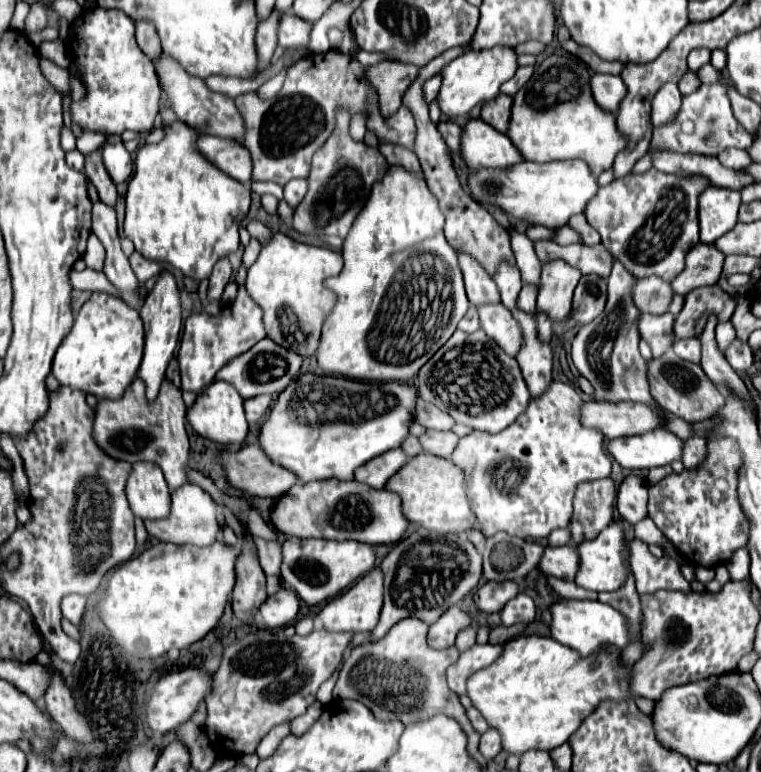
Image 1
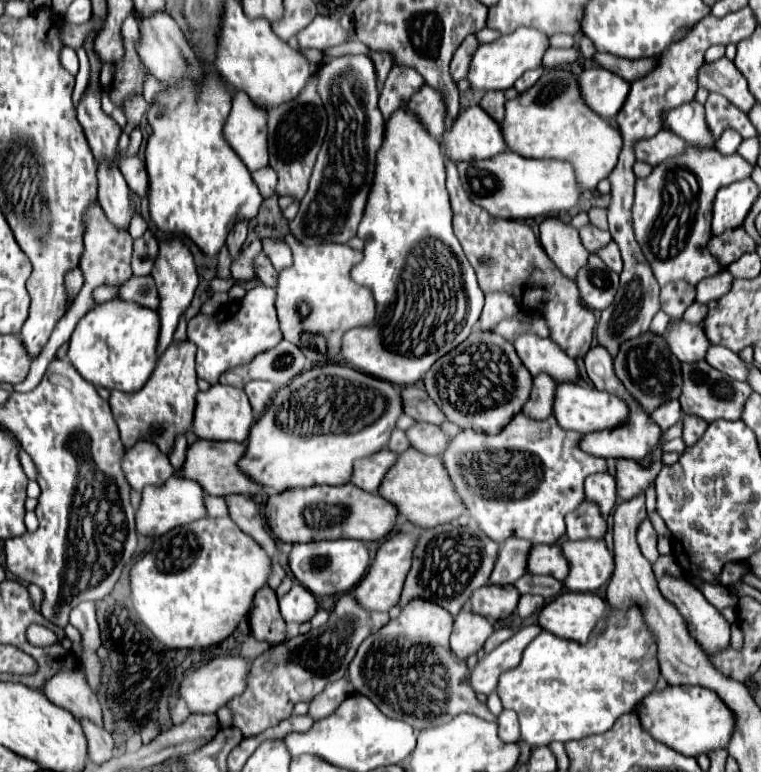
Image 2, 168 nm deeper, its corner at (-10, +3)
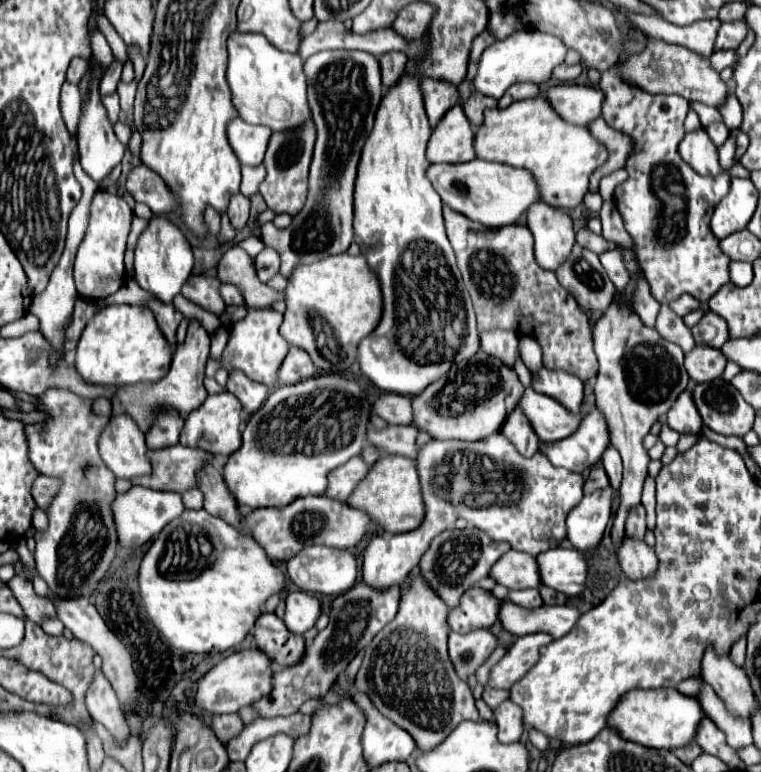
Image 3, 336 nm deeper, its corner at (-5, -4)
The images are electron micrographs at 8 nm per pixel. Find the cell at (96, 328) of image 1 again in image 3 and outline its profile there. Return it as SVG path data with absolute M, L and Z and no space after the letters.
M129 304L107 306L99 310L81 332L75 352L75 368L85 382L99 386L157 382L165 376L165 370L169 370L171 354L171 346L161 334L151 310Z

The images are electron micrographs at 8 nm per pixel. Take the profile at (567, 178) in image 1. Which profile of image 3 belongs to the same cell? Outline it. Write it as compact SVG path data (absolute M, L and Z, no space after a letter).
M481 158L473 162L463 162L461 166L431 164L429 180L439 192L443 204L449 204L453 210L491 228L515 224L529 210L531 204L541 200L537 180L529 170L513 168L499 162L487 162Z

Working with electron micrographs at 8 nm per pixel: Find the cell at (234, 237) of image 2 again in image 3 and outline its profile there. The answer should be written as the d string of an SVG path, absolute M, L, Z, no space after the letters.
M243 194L233 196L229 210L227 210L227 216L229 216L231 226L235 230L243 230L247 226L247 220L249 220L249 200Z

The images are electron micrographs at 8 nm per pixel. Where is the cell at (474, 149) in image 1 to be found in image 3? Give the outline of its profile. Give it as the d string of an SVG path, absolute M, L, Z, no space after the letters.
M459 104L449 108L449 114L445 114L445 118L441 118L437 128L433 130L427 146L427 158L433 164L459 164L477 158L475 128L467 120Z

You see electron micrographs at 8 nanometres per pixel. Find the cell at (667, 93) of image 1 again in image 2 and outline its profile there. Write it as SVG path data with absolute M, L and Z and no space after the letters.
M696 101L684 103L680 107L670 109L666 123L670 125L670 129L686 139L686 143L696 145L700 149L712 149L714 147L714 137L710 135L710 129L706 127L706 119L704 119L704 107Z

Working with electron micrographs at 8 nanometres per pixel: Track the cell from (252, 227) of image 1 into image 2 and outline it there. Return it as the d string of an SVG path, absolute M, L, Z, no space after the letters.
M264 239L264 253L270 257L272 265L276 271L282 271L290 267L292 263L292 251L284 241L274 241L274 239Z

